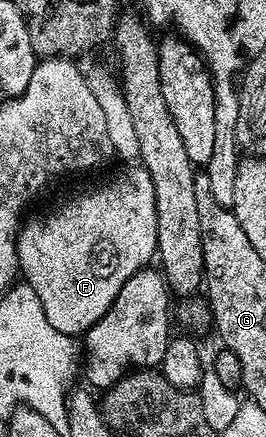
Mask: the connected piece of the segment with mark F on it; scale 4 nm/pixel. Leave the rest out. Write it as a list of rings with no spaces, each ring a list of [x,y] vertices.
[[[140,164],[70,199],[65,206],[58,207],[45,218],[25,221],[16,235],[19,273],[23,281],[34,288],[38,300],[42,300],[42,312],[46,312],[46,320],[50,320],[52,327],[73,336],[85,335],[92,325],[105,316],[126,280],[157,257],[157,244],[158,212],[154,200],[154,180],[150,180],[150,172]]]

